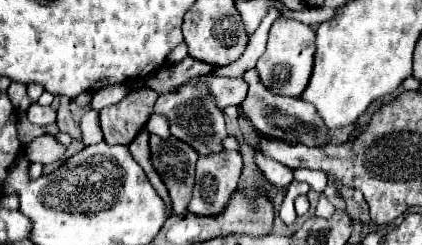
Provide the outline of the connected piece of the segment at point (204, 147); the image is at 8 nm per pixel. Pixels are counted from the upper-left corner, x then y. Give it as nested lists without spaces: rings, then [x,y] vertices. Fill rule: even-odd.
[[[183,86],[177,92],[169,94],[159,94],[153,106],[155,112],[161,112],[169,118],[171,122],[171,134],[189,146],[193,146],[199,154],[211,154],[211,152],[221,152],[221,140],[227,136],[225,122],[223,122],[223,112],[215,106],[215,102],[207,94],[207,86]]]

